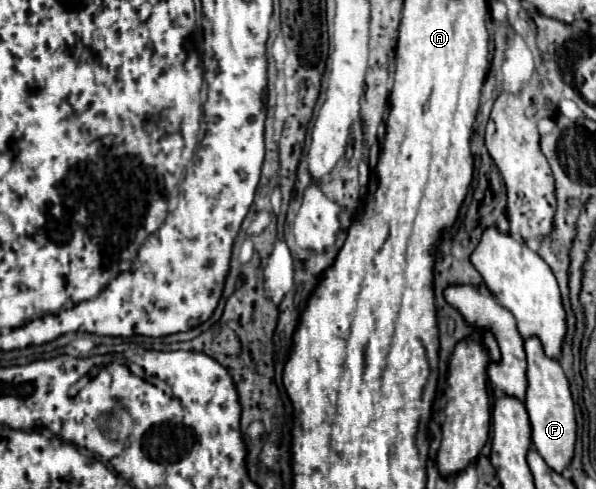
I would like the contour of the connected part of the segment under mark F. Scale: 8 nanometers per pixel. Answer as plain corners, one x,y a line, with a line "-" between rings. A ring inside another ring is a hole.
526,338
524,350
528,358
528,388
526,388
526,400
524,406
530,416
532,426
532,444
540,452
540,456
546,460
550,468
556,472
562,472
572,456
574,456
574,444
576,444
576,420
574,420
574,402
570,394
568,380
558,364
558,360
548,358
540,346
538,338

